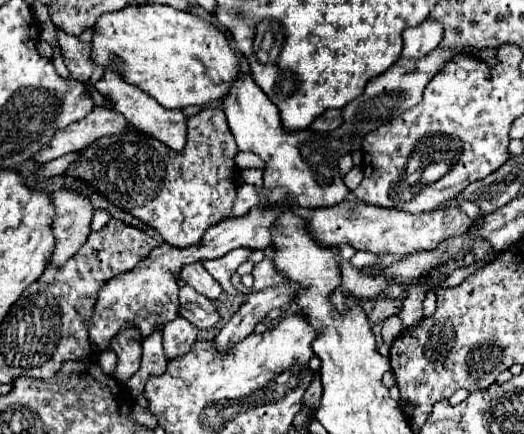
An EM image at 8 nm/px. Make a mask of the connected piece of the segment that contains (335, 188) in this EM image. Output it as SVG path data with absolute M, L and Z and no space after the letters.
M435 48L429 56L425 56L425 60L411 62L399 58L389 70L369 80L365 92L341 110L343 124L333 132L319 134L313 130L297 130L287 134L281 126L277 106L265 96L249 74L241 74L237 84L233 84L229 96L225 98L225 116L239 150L253 152L265 160L267 168L263 172L263 184L269 184L269 190L283 188L287 192L287 200L301 208L329 208L341 204L349 194L349 188L339 174L337 160L351 152L351 144L355 144L355 140L363 140L363 136L373 132L377 126L413 108L421 100L421 92L433 78L433 72L437 72L443 60L453 54L455 52L441 52L441 48Z

